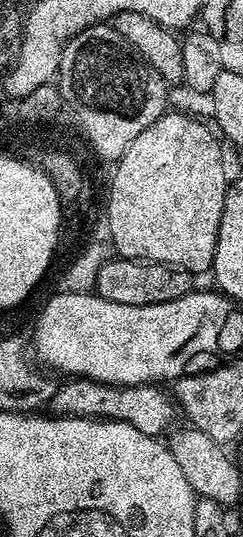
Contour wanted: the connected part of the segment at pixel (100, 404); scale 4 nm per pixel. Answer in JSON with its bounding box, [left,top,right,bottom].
[47,378,174,437]

